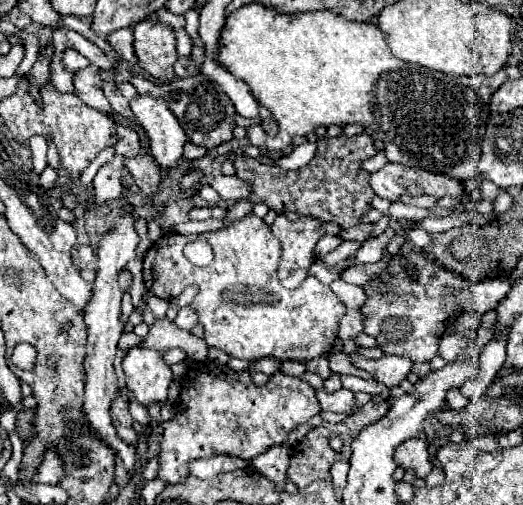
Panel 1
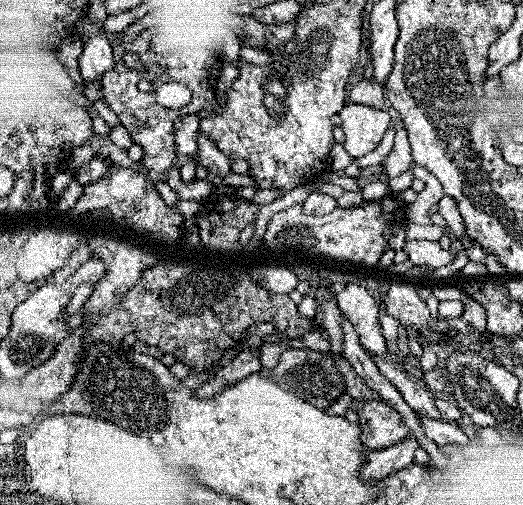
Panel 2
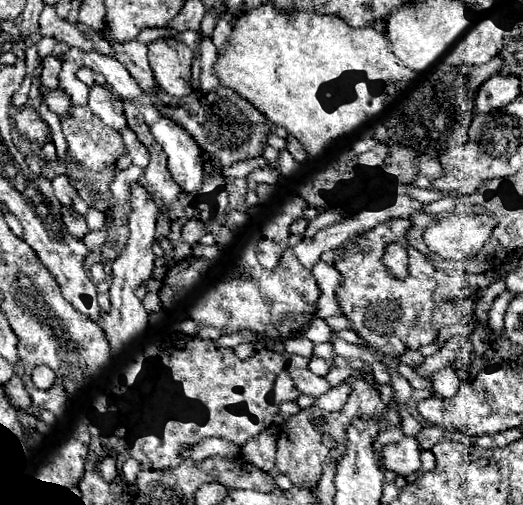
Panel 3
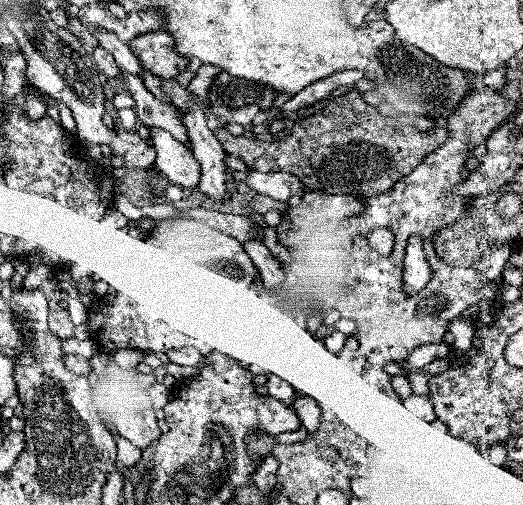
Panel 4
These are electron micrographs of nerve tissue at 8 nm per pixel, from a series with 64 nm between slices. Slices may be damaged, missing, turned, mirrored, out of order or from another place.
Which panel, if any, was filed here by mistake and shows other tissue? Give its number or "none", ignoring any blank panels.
none

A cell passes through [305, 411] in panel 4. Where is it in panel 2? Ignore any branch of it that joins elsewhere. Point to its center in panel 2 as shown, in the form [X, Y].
[185, 142]

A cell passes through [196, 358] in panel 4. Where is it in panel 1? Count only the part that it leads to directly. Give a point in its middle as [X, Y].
[186, 320]

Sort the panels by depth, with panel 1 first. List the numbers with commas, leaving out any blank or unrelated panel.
1, 3, 2, 4

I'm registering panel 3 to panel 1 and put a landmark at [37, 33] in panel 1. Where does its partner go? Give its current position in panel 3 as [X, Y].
[46, 42]

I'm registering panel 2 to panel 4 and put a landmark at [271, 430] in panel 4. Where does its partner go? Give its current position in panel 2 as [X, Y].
[227, 120]

